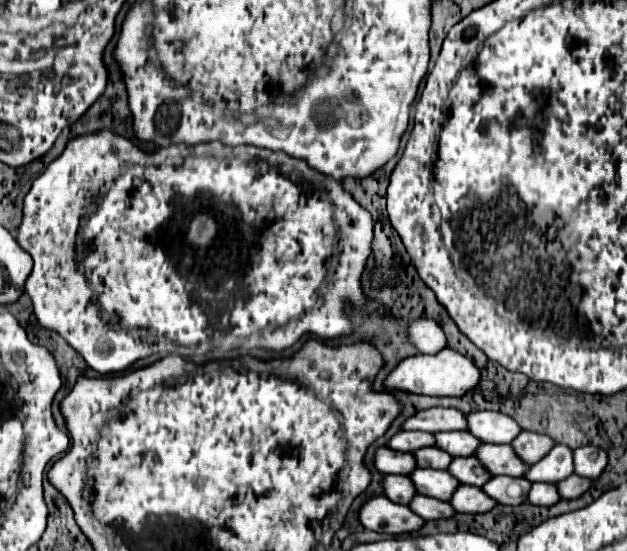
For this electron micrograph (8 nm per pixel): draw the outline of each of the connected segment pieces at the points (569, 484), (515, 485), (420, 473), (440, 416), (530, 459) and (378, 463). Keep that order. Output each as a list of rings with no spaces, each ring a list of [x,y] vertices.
[[[571,474],[563,482],[559,482],[557,488],[559,488],[559,494],[563,498],[579,498],[591,488],[591,484],[593,484],[593,480],[587,480],[587,478],[581,478],[577,474]]]
[[[493,476],[483,486],[483,492],[487,496],[507,506],[525,504],[529,490],[531,490],[531,482],[527,478],[511,478],[511,476]]]
[[[417,468],[411,474],[411,480],[415,482],[415,488],[419,494],[433,496],[437,500],[451,500],[451,492],[459,488],[459,480],[455,480],[447,470],[425,470]]]
[[[429,408],[421,410],[403,424],[403,430],[423,430],[423,432],[451,432],[467,430],[467,418],[455,408]]]
[[[521,432],[513,444],[511,444],[517,452],[517,456],[527,462],[527,464],[537,464],[553,446],[555,446],[555,440],[551,440],[549,436],[543,436],[543,434],[537,434],[537,432]]]
[[[379,448],[375,454],[375,468],[383,474],[405,474],[409,476],[417,464],[415,456],[405,454],[405,452],[395,452],[391,448]]]

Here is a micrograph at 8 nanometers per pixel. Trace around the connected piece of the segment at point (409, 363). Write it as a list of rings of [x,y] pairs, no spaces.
[[[445,348],[433,356],[419,354],[419,356],[405,358],[387,376],[385,386],[403,392],[413,392],[413,394],[427,394],[427,396],[463,396],[473,388],[477,388],[479,380],[481,380],[481,372],[479,368],[475,368],[475,364],[469,358],[465,358],[463,354],[451,348]]]

